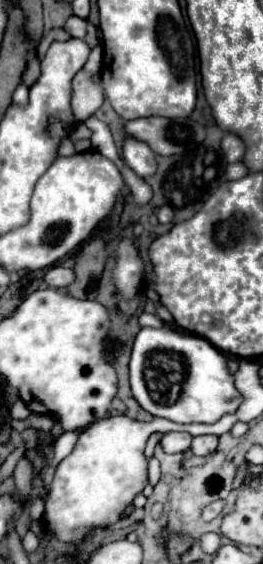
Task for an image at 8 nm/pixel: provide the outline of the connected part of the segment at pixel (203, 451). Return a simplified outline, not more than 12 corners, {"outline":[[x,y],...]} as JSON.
{"outline":[[202,435],[192,439],[190,451],[206,457],[218,447],[218,437]]}

